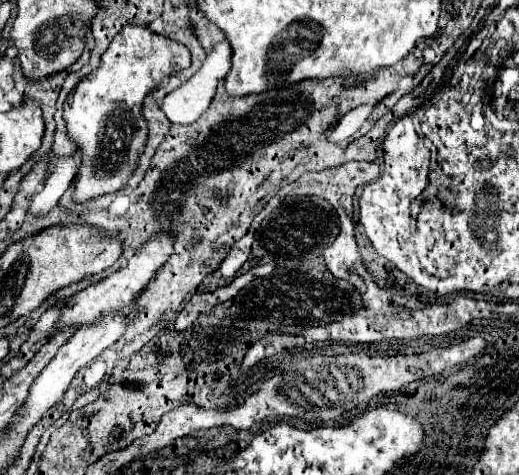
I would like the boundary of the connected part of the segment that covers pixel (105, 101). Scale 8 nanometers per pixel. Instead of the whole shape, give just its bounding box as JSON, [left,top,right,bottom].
[63,25,191,201]

